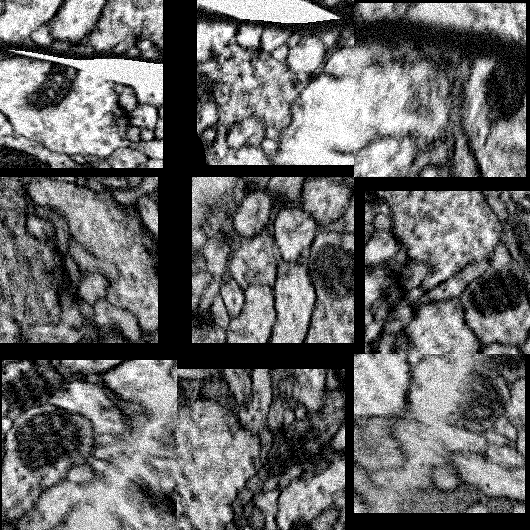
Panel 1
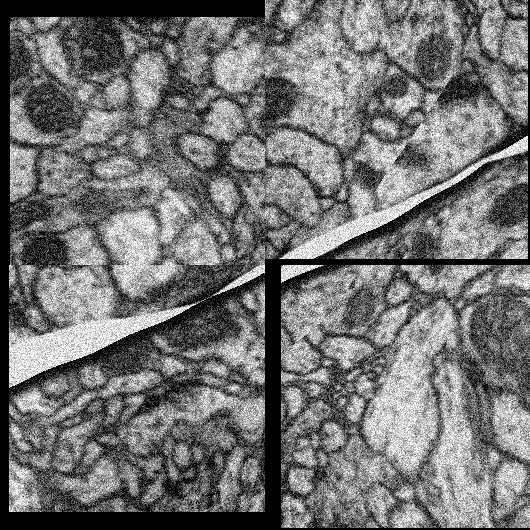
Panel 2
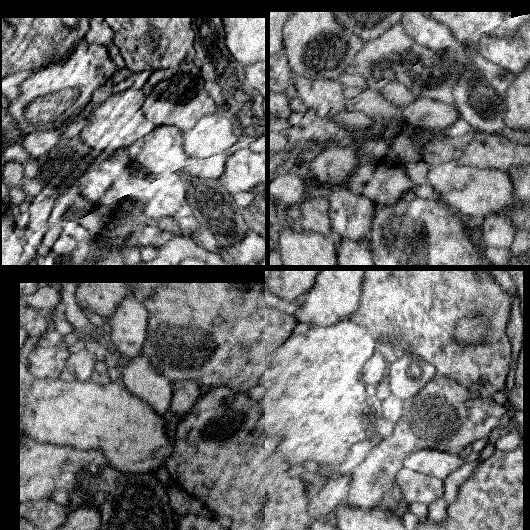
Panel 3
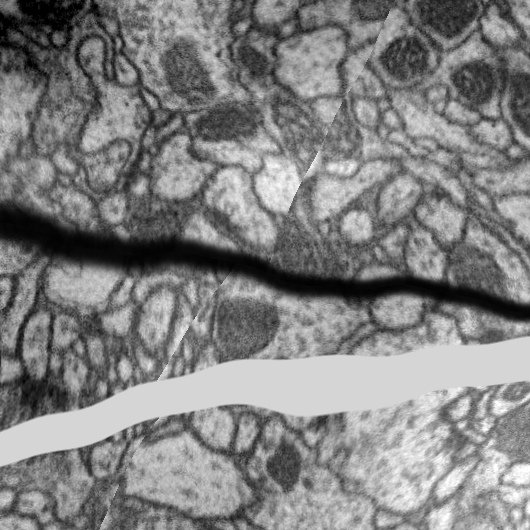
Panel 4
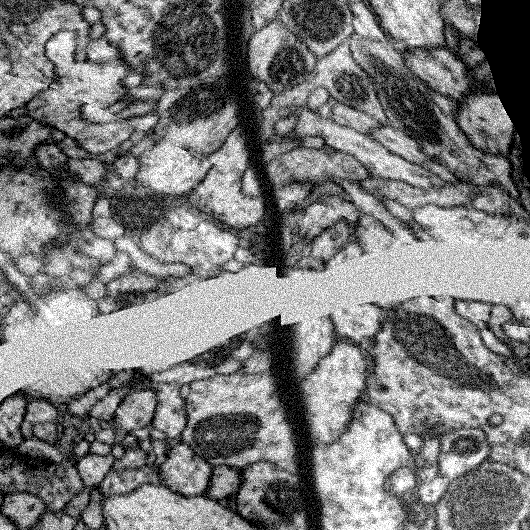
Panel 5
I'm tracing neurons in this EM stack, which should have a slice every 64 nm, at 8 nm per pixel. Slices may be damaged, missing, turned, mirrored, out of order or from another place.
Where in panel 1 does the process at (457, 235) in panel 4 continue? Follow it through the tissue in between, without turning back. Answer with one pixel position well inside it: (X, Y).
(320, 196)

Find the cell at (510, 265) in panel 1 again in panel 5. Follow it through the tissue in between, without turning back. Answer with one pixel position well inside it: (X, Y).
(205, 115)

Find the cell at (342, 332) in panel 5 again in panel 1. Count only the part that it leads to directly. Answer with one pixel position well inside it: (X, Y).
(293, 231)

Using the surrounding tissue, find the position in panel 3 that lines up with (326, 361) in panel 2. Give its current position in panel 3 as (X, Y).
(107, 317)

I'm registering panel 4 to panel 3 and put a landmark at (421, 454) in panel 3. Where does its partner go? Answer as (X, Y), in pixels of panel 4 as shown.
(515, 465)

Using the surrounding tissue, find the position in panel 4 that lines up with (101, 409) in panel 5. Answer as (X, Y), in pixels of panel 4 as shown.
(120, 324)

